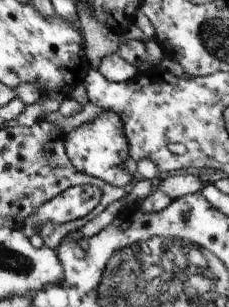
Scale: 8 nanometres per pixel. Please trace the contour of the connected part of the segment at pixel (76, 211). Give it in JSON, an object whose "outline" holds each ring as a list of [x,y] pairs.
{"outline":[[[86,185],[74,189],[68,188],[44,202],[34,214],[26,218],[20,231],[30,238],[32,235],[37,235],[43,223],[64,223],[84,217],[90,214],[96,205],[98,205],[98,195],[86,193]]]}

